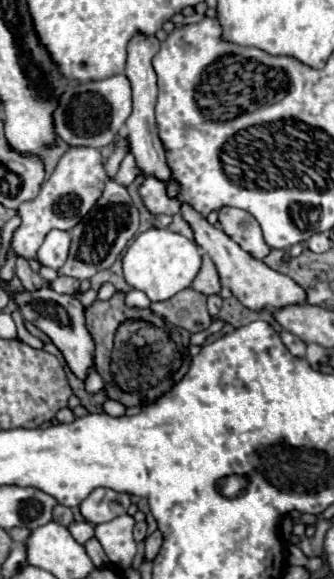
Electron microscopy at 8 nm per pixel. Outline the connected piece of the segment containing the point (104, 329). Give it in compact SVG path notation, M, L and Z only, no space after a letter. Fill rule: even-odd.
M116 292L110 300L102 302L94 302L90 308L86 308L86 326L88 332L92 334L94 342L102 340L102 338L114 338L116 328L124 322L124 320L142 320L140 318L140 310L128 308L124 304L124 294Z

